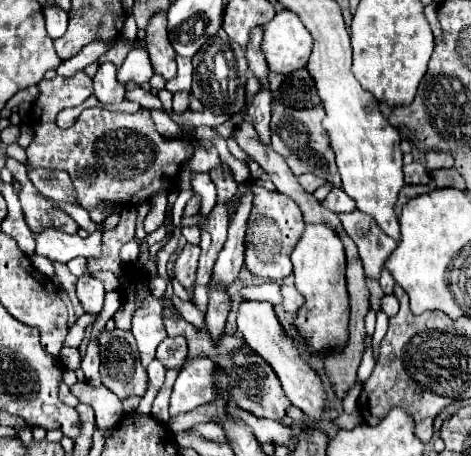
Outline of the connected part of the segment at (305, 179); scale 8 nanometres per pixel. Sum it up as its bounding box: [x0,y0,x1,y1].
[299,174,326,193]

